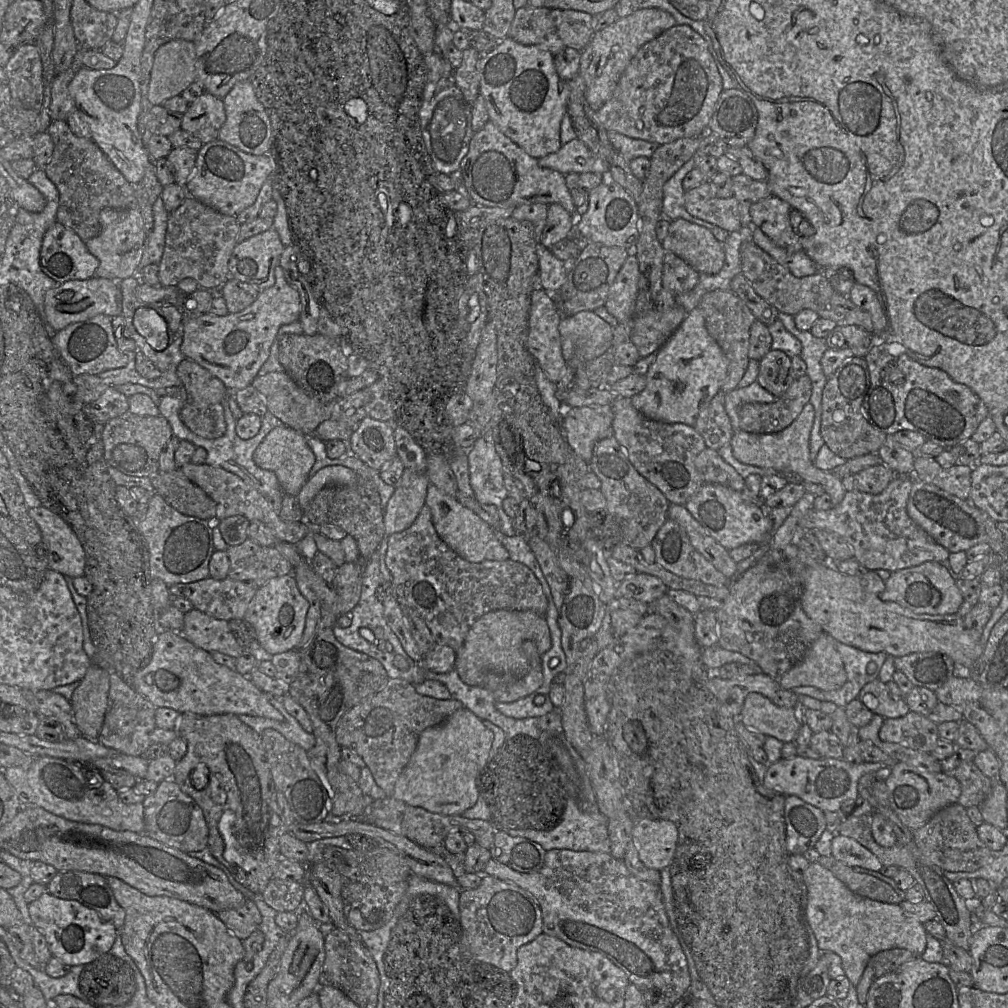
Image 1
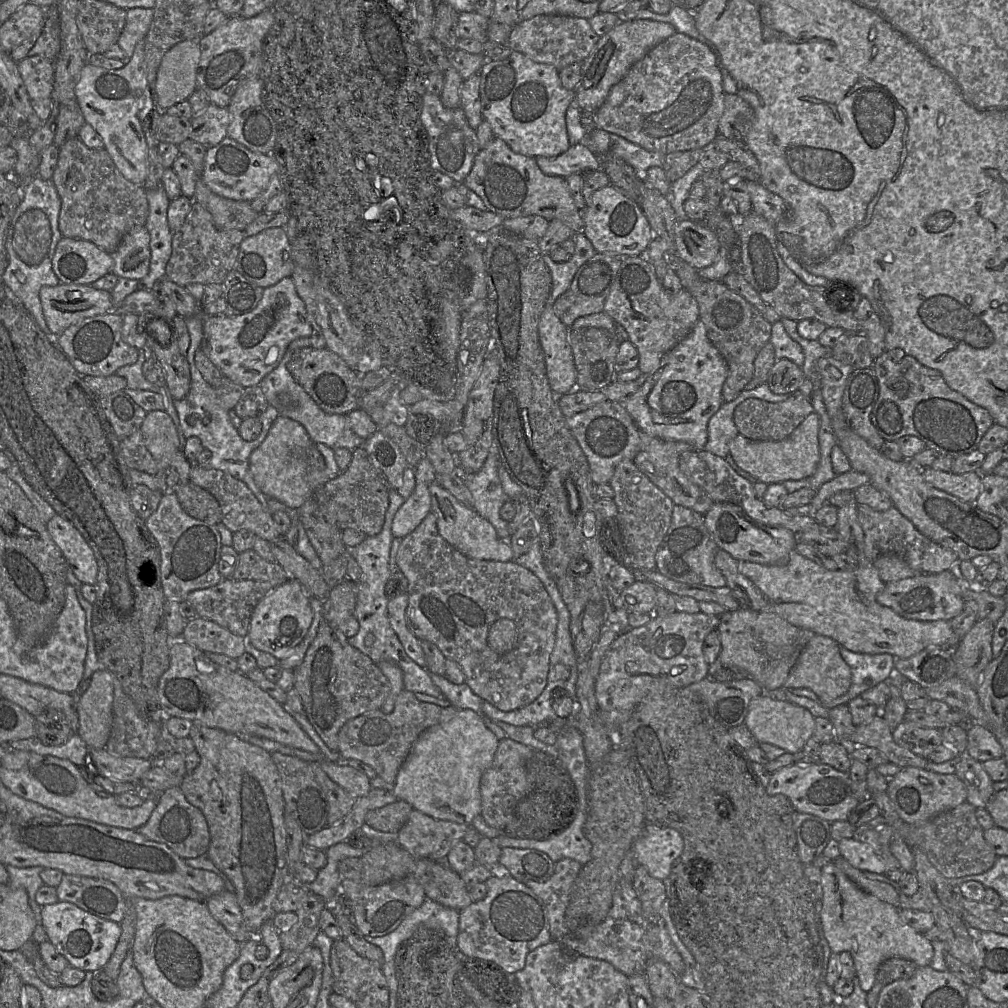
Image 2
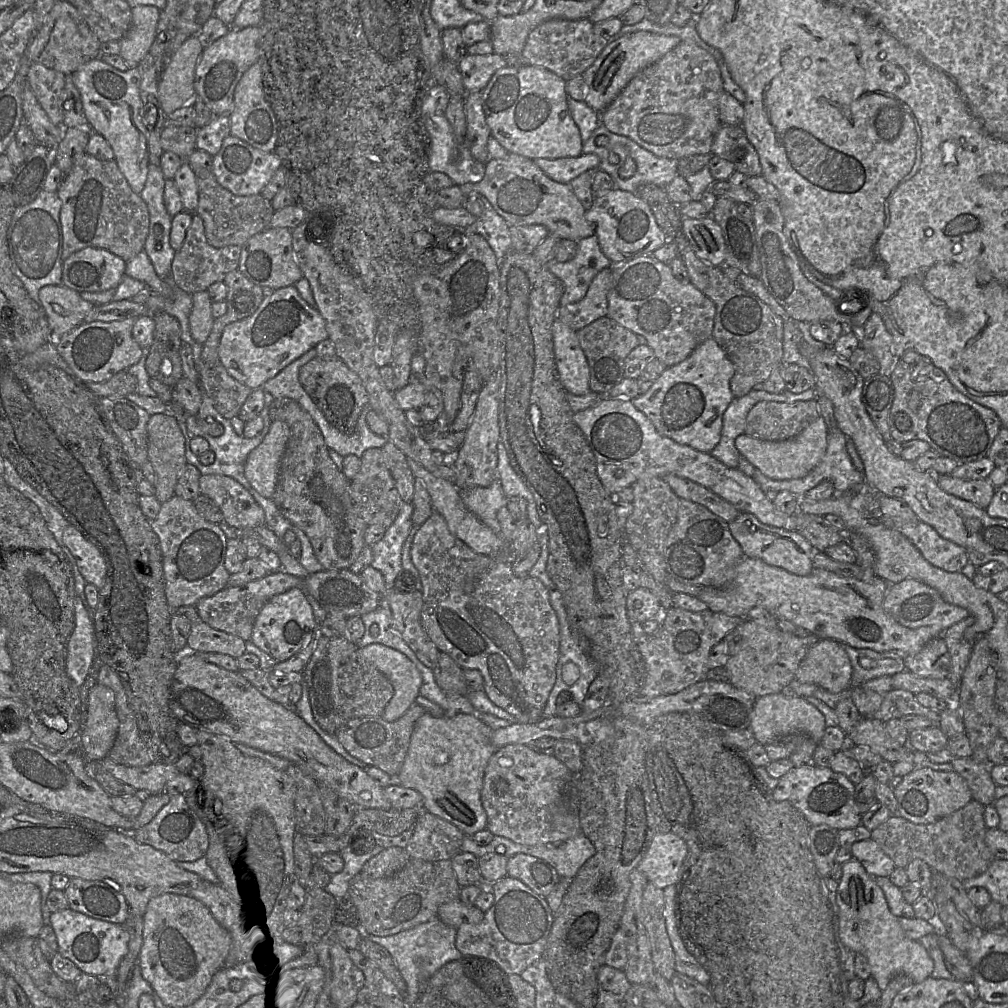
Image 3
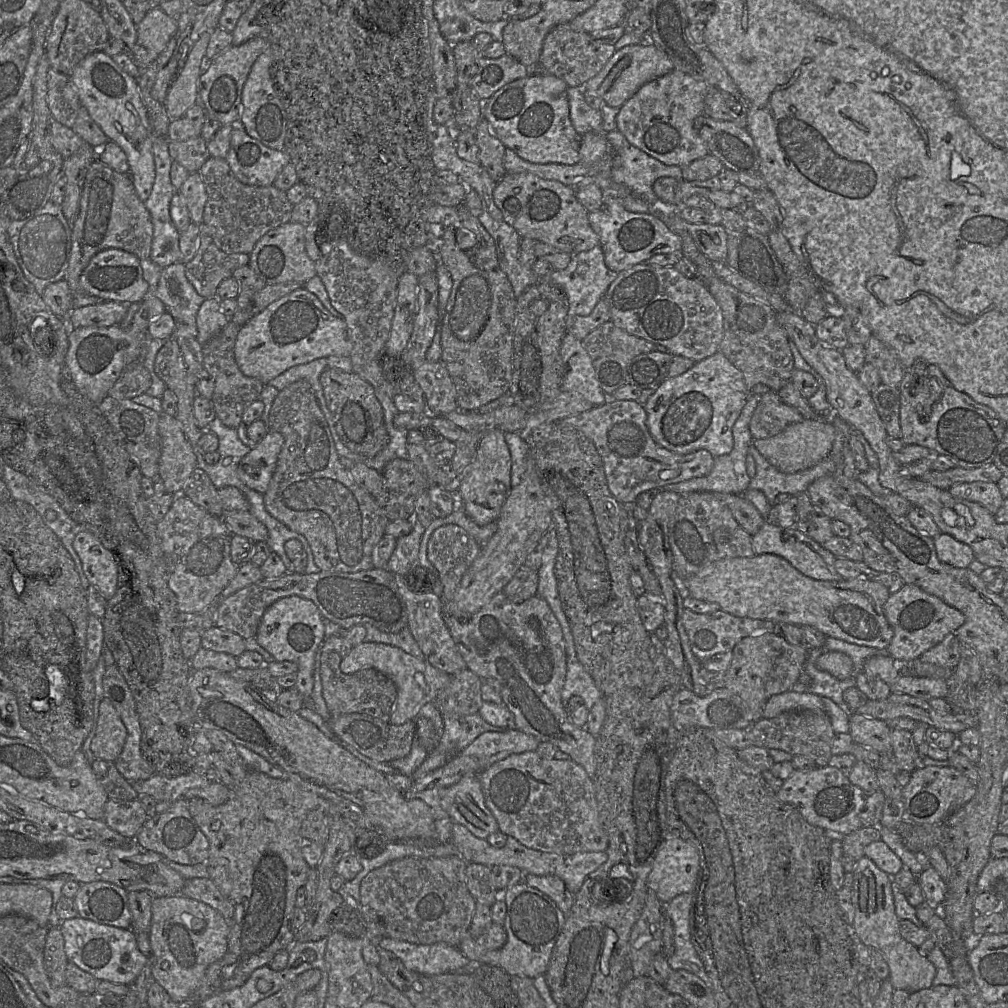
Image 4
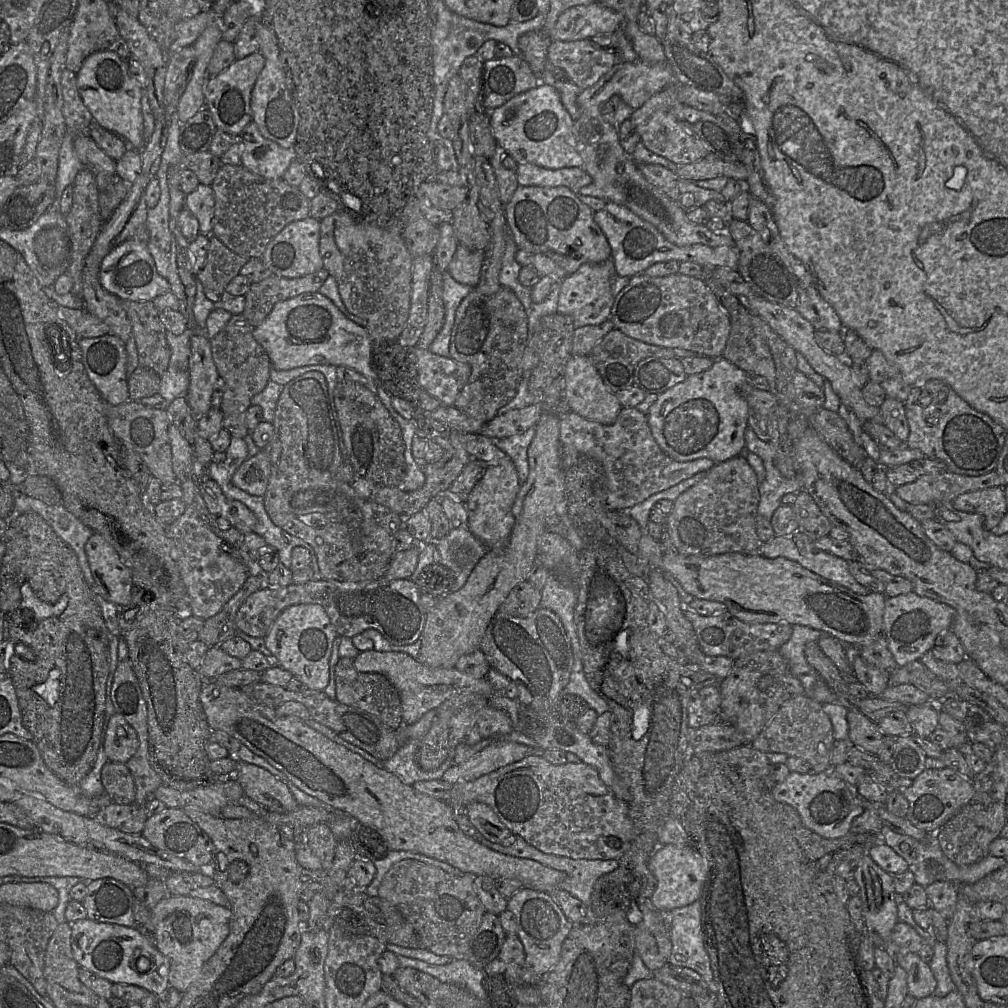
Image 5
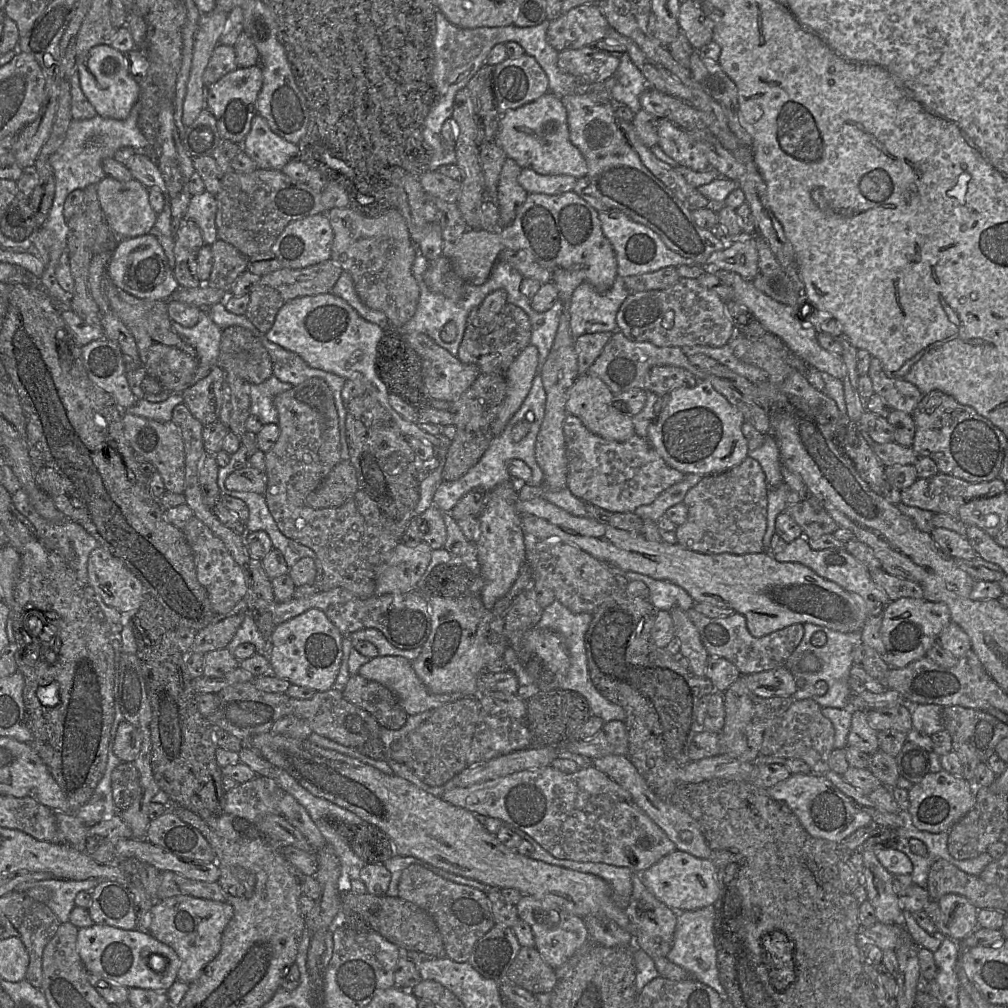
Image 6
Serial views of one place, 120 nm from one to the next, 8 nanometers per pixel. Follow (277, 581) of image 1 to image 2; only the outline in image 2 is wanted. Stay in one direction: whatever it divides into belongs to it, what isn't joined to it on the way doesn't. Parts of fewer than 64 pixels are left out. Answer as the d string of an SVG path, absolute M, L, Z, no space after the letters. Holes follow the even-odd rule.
M288 578L258 602L251 615L246 639L256 649L281 660L302 641L312 620L313 611L309 604L309 595L298 581Z

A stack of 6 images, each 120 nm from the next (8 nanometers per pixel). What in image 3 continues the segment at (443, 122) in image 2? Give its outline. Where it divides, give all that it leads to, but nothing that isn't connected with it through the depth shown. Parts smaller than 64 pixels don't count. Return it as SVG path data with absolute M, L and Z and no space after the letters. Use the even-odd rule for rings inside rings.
M429 94L423 105L423 116L431 138L430 169L449 176L454 184L480 182L485 164L477 161L465 142L455 139L449 120L437 113L435 100Z

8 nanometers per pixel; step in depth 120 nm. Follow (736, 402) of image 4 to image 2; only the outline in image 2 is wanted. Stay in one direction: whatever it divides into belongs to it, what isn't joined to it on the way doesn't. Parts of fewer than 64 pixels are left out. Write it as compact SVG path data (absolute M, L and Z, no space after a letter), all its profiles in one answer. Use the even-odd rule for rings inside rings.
M699 320L689 335L663 356L659 368L624 406L645 435L683 441L695 450L705 450L709 420L724 403L722 389L727 375L725 359L708 339L704 323Z

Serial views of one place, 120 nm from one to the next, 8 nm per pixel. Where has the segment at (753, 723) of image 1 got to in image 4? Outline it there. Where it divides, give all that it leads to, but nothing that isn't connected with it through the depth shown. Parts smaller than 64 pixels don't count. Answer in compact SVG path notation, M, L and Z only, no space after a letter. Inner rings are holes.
M792 690L773 695L765 704L762 718L773 718L783 712L793 710L821 710L826 713L822 697L824 696L809 691L795 692Z

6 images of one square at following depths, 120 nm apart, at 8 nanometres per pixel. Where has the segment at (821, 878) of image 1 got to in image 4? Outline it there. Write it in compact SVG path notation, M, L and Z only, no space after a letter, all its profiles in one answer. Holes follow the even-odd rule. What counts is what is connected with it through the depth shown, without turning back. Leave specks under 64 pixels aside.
M865 856L857 861L853 876L854 883L851 889L855 916L852 929L856 938L871 949L881 952L889 965L888 980L895 989L913 993L932 987L937 973L936 967L927 956L920 953L918 947L901 936L900 920L895 912L892 877Z

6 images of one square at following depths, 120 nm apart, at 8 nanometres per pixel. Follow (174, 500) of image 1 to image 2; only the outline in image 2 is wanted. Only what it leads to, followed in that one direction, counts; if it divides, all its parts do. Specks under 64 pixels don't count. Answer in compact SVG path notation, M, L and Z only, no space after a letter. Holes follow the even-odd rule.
M189 482L173 491L183 510L191 517L208 524L221 522L221 509L215 497Z

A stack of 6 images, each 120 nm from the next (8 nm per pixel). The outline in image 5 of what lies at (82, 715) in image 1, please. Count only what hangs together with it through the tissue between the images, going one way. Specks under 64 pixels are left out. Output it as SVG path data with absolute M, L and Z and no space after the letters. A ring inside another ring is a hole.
M115 712L106 723L102 745L109 761L126 763L136 753L139 738L126 719Z

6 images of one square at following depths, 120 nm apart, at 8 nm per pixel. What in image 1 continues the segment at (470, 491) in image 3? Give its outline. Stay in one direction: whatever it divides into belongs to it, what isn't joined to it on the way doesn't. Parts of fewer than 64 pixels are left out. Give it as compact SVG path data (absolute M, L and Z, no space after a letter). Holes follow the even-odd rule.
M488 427L480 435L469 451L467 451L470 484L474 491L476 500L481 505L492 505L497 508L499 516L499 531L507 536L517 536L513 527L513 519L511 519L503 510L503 501L509 497L508 491L504 484L504 467L502 461L496 451L491 428Z

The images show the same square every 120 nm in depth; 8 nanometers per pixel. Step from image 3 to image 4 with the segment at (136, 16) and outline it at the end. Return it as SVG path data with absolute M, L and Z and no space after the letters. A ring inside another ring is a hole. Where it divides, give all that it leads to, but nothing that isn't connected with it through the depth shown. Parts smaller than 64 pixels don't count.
M159 7L150 10L143 20L137 24L137 45L132 52L132 58L140 69L146 69L164 51L169 41L178 29L175 18L169 17Z

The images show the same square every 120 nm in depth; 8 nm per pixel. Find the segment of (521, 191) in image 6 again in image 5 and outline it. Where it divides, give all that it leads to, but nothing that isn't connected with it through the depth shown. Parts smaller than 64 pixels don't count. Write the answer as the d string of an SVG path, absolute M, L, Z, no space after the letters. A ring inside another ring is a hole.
M498 144L489 163L495 173L500 199L505 205L511 200L519 186L517 180L518 163Z

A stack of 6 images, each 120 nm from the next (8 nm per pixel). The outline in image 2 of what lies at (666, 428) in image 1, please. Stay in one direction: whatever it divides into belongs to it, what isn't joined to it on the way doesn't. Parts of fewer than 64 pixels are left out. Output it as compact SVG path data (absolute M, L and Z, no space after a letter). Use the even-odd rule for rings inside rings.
M651 438L644 449L638 452L632 461L675 505L689 508L704 515L714 504L714 501L699 486L690 481L679 467L680 455L685 451L692 450L695 449L683 441Z

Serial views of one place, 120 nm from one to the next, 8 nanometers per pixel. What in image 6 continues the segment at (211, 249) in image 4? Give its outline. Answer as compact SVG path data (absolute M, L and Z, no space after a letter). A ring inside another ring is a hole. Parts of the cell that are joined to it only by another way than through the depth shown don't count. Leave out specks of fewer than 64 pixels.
M221 239L215 241L211 248L213 267L208 281L203 285L230 292L239 275L247 270L248 258Z

